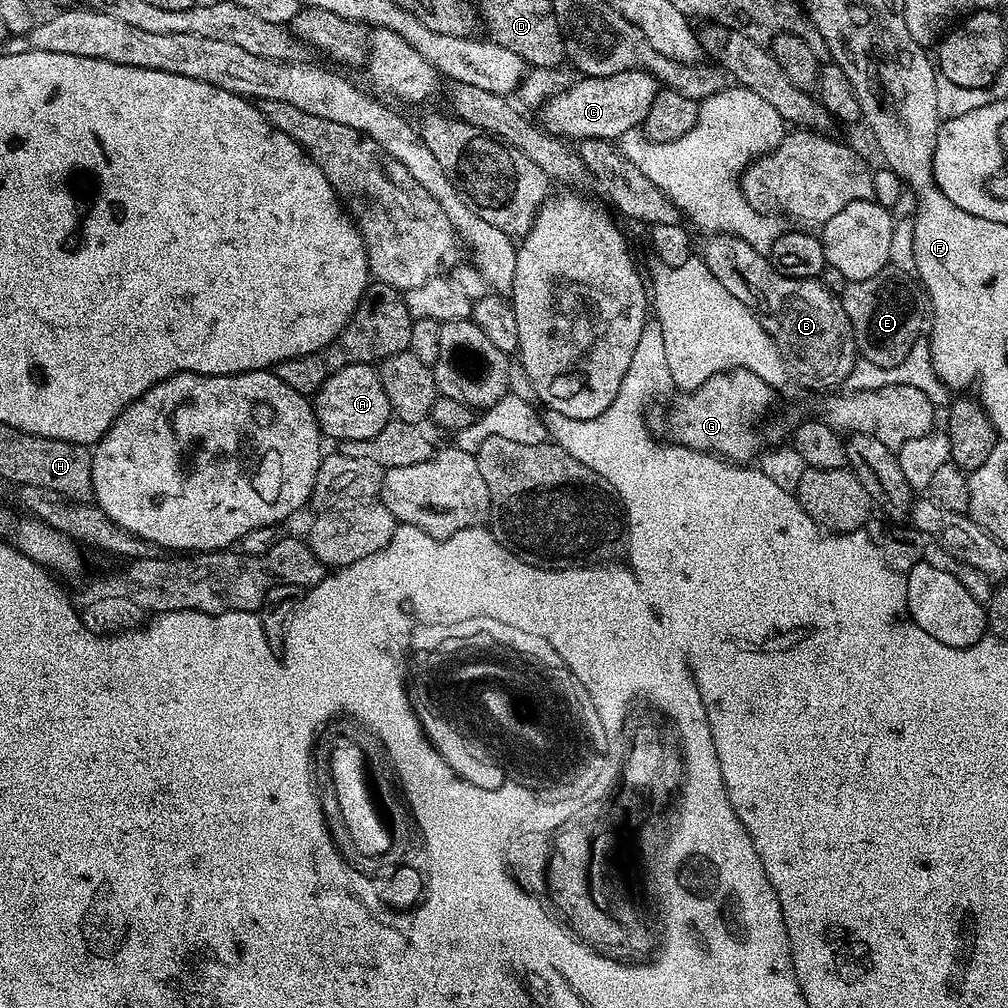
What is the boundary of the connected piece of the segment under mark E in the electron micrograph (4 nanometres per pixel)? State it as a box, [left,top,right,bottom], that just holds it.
[842,270,926,368]

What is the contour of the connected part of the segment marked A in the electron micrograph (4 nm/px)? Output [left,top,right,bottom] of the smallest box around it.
[314,364,393,442]

